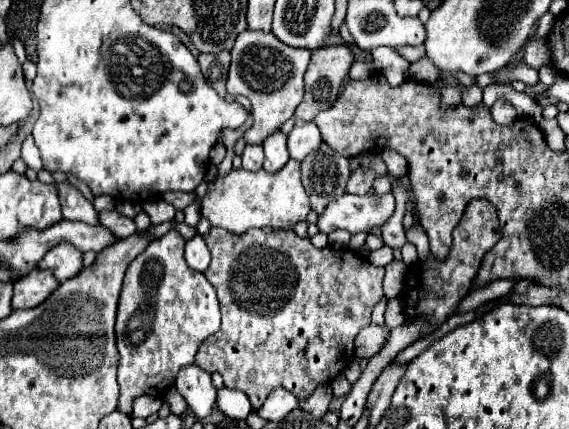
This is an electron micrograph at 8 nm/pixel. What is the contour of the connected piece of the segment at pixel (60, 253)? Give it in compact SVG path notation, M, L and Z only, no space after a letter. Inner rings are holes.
M58 243L44 255L38 267L50 269L56 275L58 283L64 283L76 277L84 269L84 263L82 263L82 253L76 247L72 247L70 243Z

